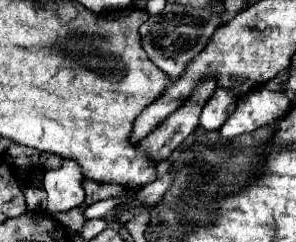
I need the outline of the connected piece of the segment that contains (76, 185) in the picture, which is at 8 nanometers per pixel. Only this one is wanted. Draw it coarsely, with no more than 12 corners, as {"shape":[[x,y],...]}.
{"shape":[[74,160],[42,176],[48,212],[84,202],[82,172]]}

